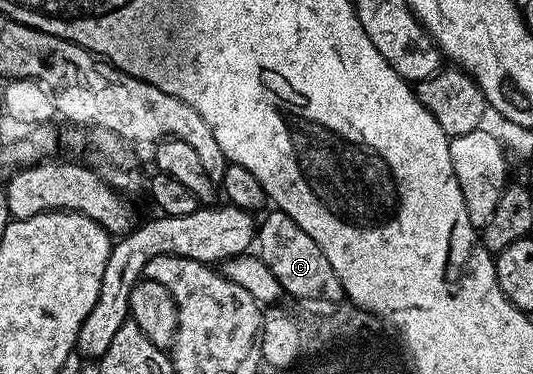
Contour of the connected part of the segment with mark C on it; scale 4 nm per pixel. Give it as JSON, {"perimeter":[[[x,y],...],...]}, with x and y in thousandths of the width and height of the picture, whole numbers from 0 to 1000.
{"perimeter":[[[508,561],[482,610],[482,682],[486,693],[512,722],[520,754],[533,783],[552,799],[595,799],[642,805],[647,783],[632,733],[625,733],[625,711],[617,711],[617,690],[602,679],[602,658],[542,583],[542,572]]]}

